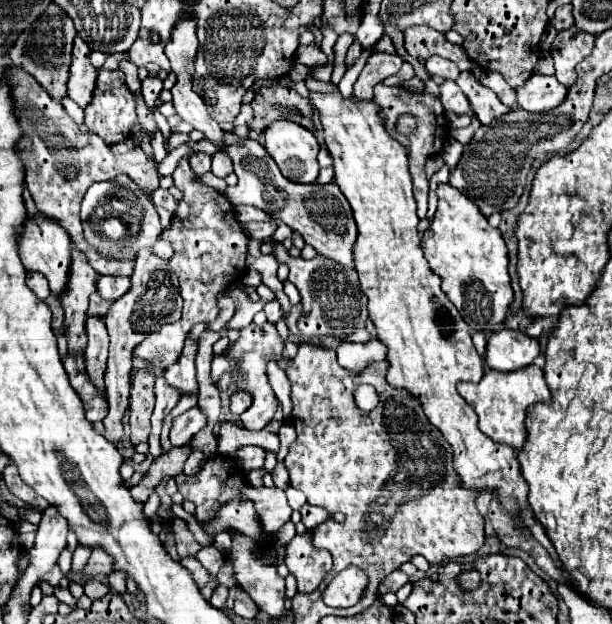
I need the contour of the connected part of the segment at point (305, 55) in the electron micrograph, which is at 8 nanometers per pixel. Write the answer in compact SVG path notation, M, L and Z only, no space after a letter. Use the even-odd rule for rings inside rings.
M310 44L310 46L298 46L298 50L296 50L296 62L306 64L306 66L314 66L314 64L328 62L328 58L326 58L326 54L320 48L316 48L314 44Z

